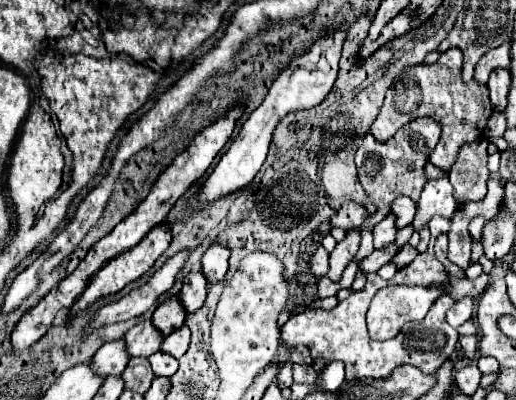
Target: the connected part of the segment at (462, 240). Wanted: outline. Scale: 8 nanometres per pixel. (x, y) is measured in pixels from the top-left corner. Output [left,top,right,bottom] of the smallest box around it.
[447,202,483,268]

